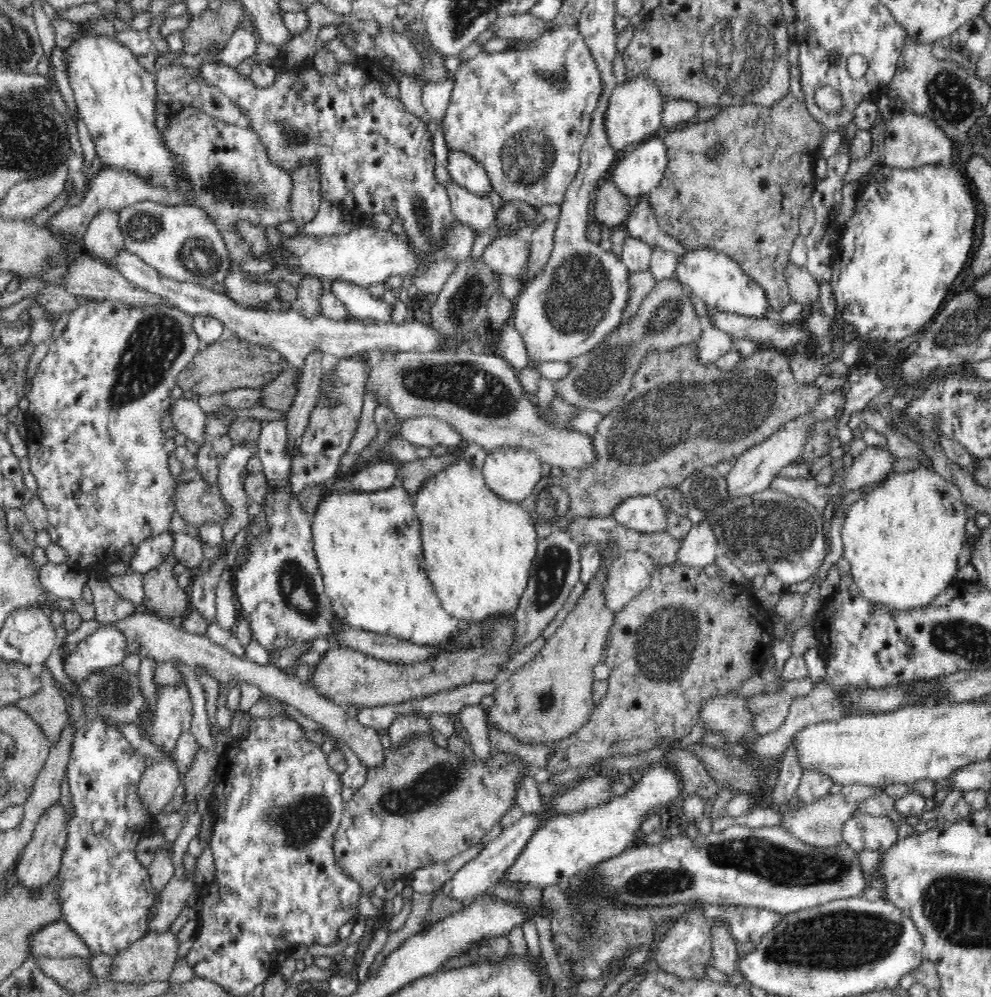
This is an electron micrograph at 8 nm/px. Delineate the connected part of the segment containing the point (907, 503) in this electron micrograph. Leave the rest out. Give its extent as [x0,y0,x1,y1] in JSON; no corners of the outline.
[841,468,968,610]

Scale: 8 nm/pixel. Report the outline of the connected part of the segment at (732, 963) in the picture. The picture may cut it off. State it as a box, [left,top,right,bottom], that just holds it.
[710,923,737,976]

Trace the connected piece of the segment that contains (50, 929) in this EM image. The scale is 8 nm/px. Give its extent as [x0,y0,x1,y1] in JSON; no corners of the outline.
[29,921,94,959]

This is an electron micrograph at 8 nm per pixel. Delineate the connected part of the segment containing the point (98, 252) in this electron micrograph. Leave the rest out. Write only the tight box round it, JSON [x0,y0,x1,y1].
[81,210,125,264]

